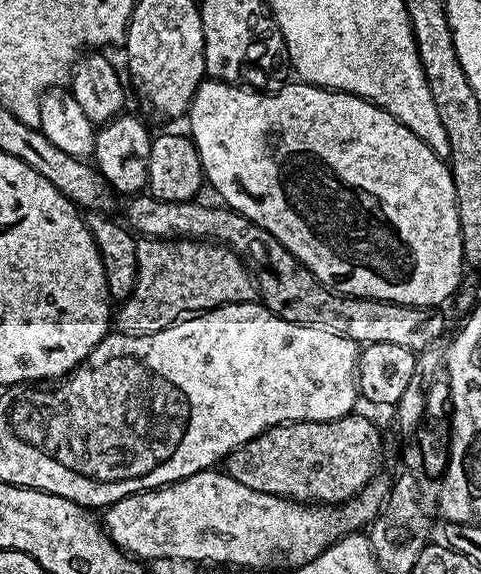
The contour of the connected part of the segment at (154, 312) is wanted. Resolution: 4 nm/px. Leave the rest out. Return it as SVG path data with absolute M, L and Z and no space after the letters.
M143 239L137 247L137 283L133 291L114 310L113 325L125 335L153 335L168 329L184 315L202 313L219 305L235 305L239 301L255 301L257 286L247 266L231 248L208 240L194 239Z

